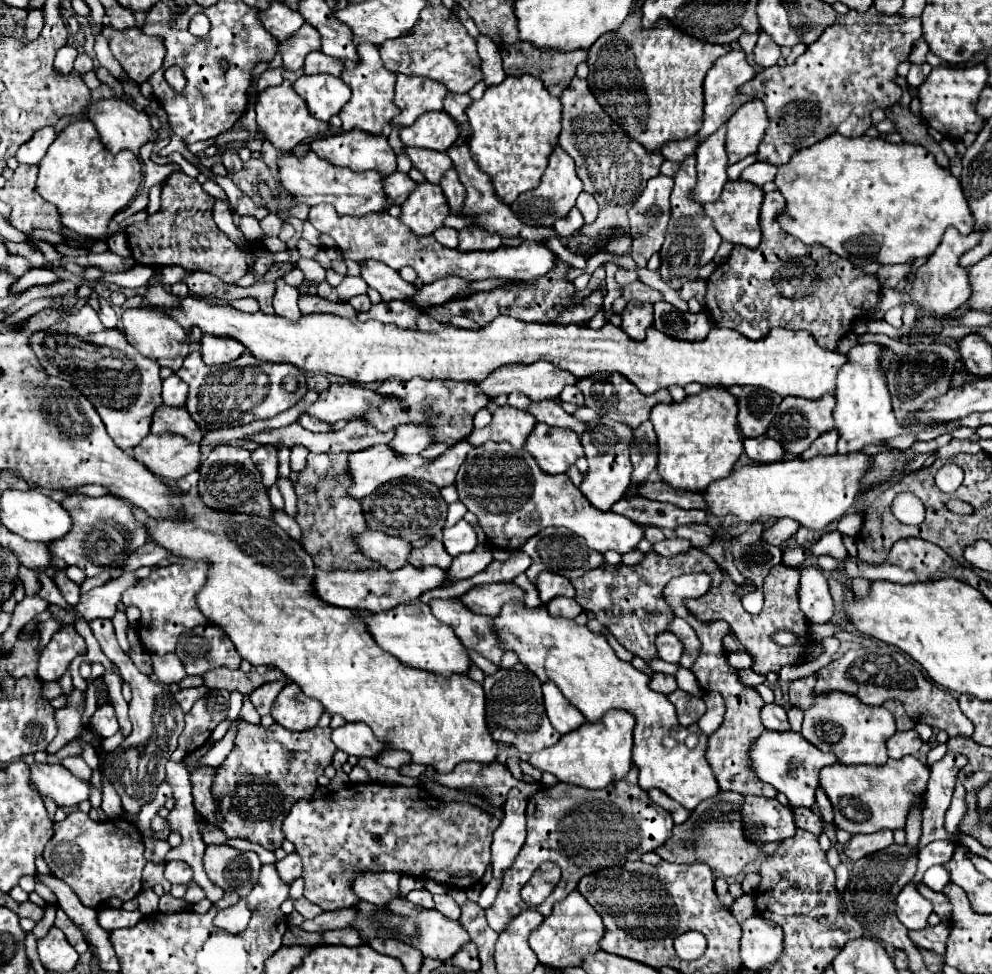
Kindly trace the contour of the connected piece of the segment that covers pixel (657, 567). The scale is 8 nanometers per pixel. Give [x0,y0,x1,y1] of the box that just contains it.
[572,547,722,663]

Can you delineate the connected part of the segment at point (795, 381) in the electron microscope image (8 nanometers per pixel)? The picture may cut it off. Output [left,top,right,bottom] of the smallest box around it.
[158,297,848,399]

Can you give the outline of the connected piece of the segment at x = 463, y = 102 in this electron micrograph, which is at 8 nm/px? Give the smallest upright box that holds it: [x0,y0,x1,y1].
[444,93,472,125]

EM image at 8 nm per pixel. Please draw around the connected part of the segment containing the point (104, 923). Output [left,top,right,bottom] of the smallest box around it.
[96,905,142,931]

